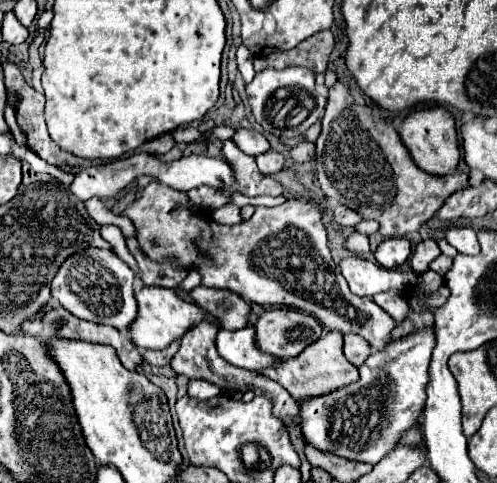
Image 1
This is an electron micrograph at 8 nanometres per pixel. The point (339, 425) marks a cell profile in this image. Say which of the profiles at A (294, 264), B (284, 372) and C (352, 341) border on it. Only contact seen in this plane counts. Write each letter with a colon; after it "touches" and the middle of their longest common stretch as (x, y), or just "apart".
A: touches (383, 348)
B: touches (335, 390)
C: touches (366, 359)

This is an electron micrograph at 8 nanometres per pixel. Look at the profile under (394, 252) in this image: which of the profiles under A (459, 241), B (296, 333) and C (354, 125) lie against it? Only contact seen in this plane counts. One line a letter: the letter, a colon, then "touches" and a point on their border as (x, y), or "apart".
A: apart
B: apart
C: touches (395, 236)

